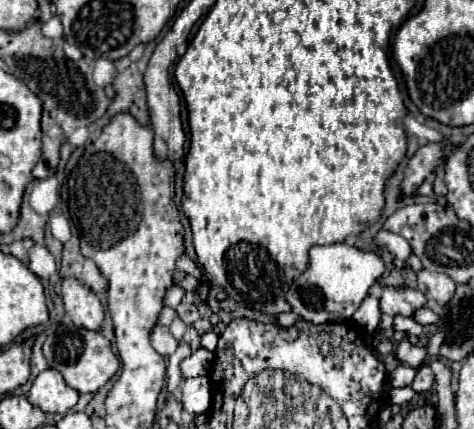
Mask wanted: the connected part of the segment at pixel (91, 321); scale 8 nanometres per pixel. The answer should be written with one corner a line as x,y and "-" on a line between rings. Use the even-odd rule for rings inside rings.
74,278
62,282
62,300
72,322
86,330
100,330
104,322
104,306
98,296

